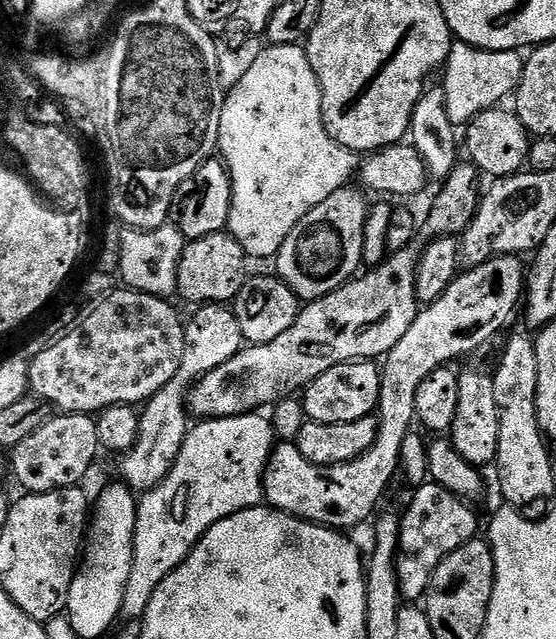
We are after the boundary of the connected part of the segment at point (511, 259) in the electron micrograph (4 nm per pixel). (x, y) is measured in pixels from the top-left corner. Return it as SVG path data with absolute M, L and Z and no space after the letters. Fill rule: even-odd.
M499 255L479 267L463 270L450 282L448 289L444 289L444 293L435 303L425 304L419 310L416 321L412 321L408 333L400 337L400 342L385 355L381 364L382 384L376 412L378 433L374 444L352 461L337 463L331 467L318 467L303 457L297 442L279 442L270 457L266 481L262 484L265 502L278 511L295 515L297 519L309 523L318 523L322 527L350 529L346 527L360 526L377 509L382 494L389 489L390 482L398 471L398 462L402 459L402 450L406 447L410 426L415 426L416 423L416 391L420 389L424 377L428 377L436 369L453 364L453 359L458 359L461 355L470 355L473 351L480 350L513 317L517 307L519 310L524 299L524 288L528 283L528 271L527 268L522 268L522 262L521 258L513 255Z

